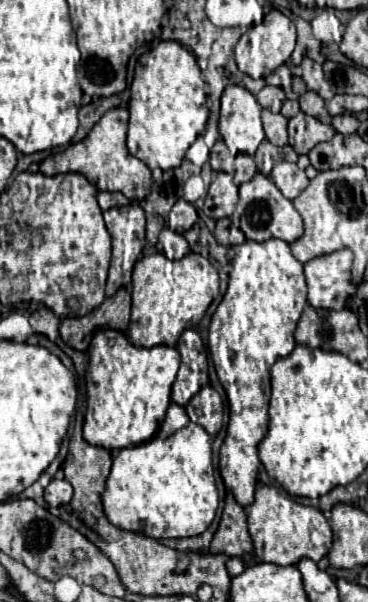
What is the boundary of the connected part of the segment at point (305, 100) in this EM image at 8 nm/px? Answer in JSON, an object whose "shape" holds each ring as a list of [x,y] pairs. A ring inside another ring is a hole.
{"shape":[[[306,91],[306,93],[298,99],[298,103],[300,103],[300,109],[302,109],[306,115],[312,115],[312,117],[316,117],[318,121],[322,121],[322,123],[326,123],[326,125],[332,121],[332,117],[330,117],[328,111],[326,111],[326,103],[324,103],[324,99],[322,99],[318,93]]]}

